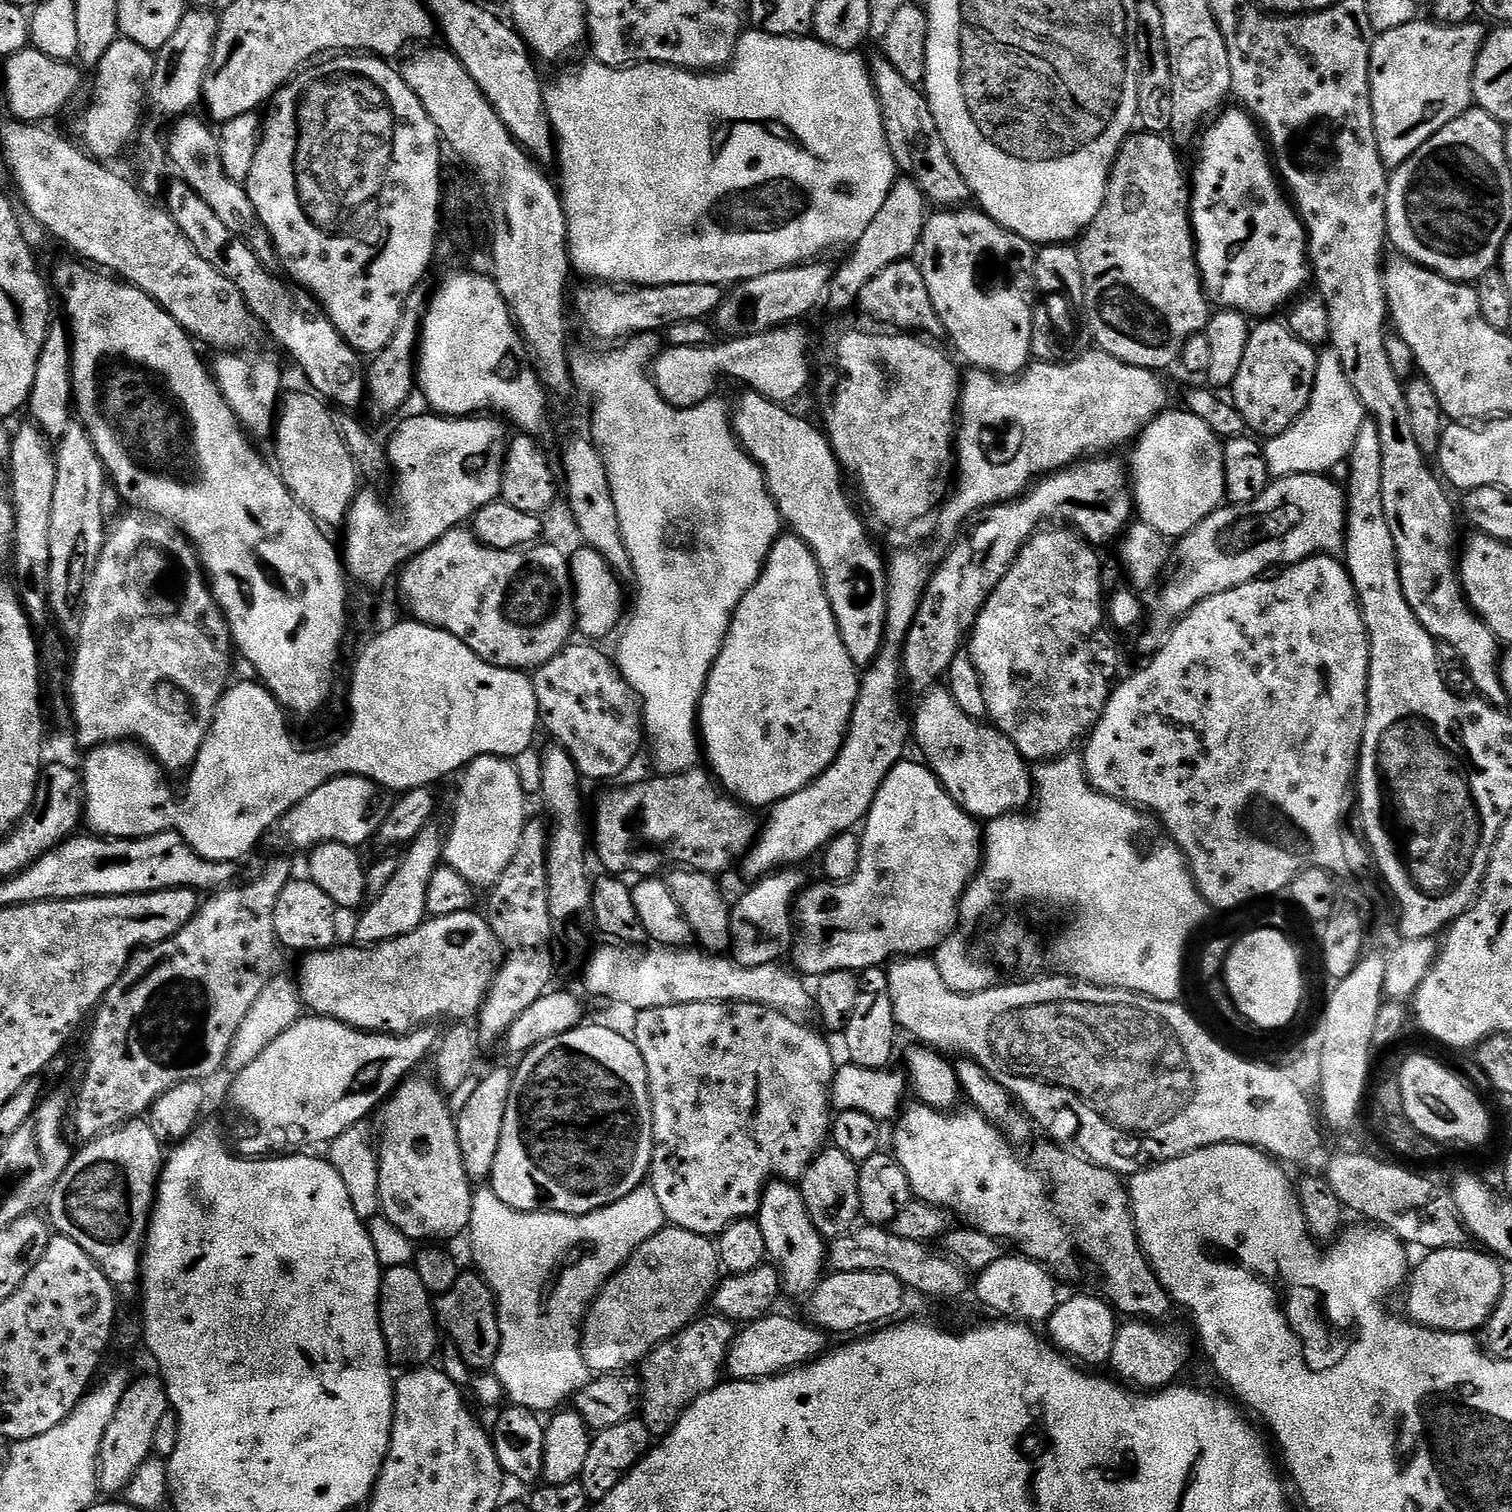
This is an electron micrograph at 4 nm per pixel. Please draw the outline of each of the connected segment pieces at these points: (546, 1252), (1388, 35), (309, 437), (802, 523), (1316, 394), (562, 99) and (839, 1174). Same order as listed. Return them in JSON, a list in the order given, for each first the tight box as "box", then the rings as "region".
[{"box":[470,1186,665,1414],"region":[[[651,1186],[630,1190],[626,1198],[581,1216],[519,1212],[502,1203],[491,1187],[475,1189],[470,1225],[472,1256],[476,1259],[475,1267],[496,1295],[500,1353],[494,1365],[494,1375],[502,1382],[505,1397],[515,1407],[537,1414],[552,1414],[588,1385],[594,1373],[586,1366],[580,1353],[580,1334],[588,1308],[604,1288],[604,1283],[634,1255],[638,1246],[654,1238],[654,1234],[665,1227],[662,1205]]]},{"box":[1370,18,1486,170],"region":[[[1417,18],[1398,30],[1386,30],[1372,41],[1370,50],[1370,90],[1372,91],[1372,109],[1374,110],[1374,134],[1378,138],[1378,154],[1385,168],[1395,170],[1406,162],[1442,126],[1454,122],[1473,107],[1472,79],[1478,54],[1484,45],[1486,28],[1477,22],[1467,24],[1442,24],[1431,19]]]},{"box":[274,391,358,525],"region":[[[311,391],[285,395],[274,425],[276,440],[275,467],[295,500],[321,525],[345,523],[358,491],[358,469],[350,450],[340,437],[337,417],[321,397]]]},{"box":[730,391,888,669],"region":[[[756,391],[741,392],[736,404],[734,400],[734,407],[730,412],[732,430],[748,457],[764,469],[764,481],[768,493],[774,498],[776,508],[780,511],[781,521],[787,527],[789,524],[792,527],[789,528],[791,535],[806,542],[806,546],[814,554],[824,579],[830,610],[834,610],[836,625],[842,634],[842,646],[846,646],[846,654],[850,654],[857,669],[867,669],[884,647],[884,623],[888,609],[888,570],[885,557],[880,557],[879,550],[872,545],[859,514],[852,509],[852,504],[844,493],[845,477],[827,435],[817,425],[816,429],[810,421],[787,412],[789,409],[783,403],[767,400]]]},{"box":[1263,346,1364,477],"region":[[[1331,346],[1325,347],[1316,361],[1314,390],[1310,394],[1308,409],[1290,427],[1282,430],[1282,434],[1269,436],[1263,441],[1269,477],[1298,474],[1319,476],[1331,473],[1331,468],[1336,468],[1339,464],[1341,467],[1352,454],[1354,438],[1358,438],[1358,430],[1364,419],[1364,407],[1358,394],[1354,394],[1354,386],[1346,382],[1338,354]]]},{"box":[544,30,898,288],"region":[[[748,30],[748,31],[745,31],[745,32],[744,32],[744,33],[743,33],[743,35],[741,35],[741,38],[740,38],[740,41],[738,41],[738,42],[737,42],[737,44],[736,44],[736,52],[735,52],[735,54],[733,54],[733,55],[732,55],[732,63],[731,63],[731,65],[730,65],[730,66],[729,66],[729,67],[727,67],[727,68],[725,68],[725,69],[723,69],[723,70],[713,70],[713,71],[711,71],[711,72],[690,72],[690,71],[688,71],[688,69],[686,69],[686,68],[673,68],[673,67],[672,67],[672,65],[670,65],[670,64],[638,64],[638,65],[635,65],[635,66],[633,66],[633,67],[630,67],[630,68],[607,68],[607,67],[606,67],[606,66],[605,66],[605,65],[604,65],[604,64],[600,64],[600,63],[598,63],[598,62],[597,62],[597,61],[596,61],[596,60],[595,60],[595,59],[594,59],[594,58],[588,58],[588,61],[586,61],[586,62],[585,62],[585,64],[580,64],[580,65],[578,65],[578,66],[577,66],[577,68],[572,68],[572,69],[570,69],[570,70],[569,70],[569,72],[564,72],[564,73],[562,73],[562,74],[561,74],[561,76],[560,76],[560,77],[558,77],[558,78],[557,78],[557,80],[556,80],[556,81],[554,81],[554,82],[553,82],[553,84],[552,84],[552,85],[551,85],[551,84],[550,84],[550,83],[549,83],[549,84],[548,84],[548,85],[547,85],[547,87],[545,87],[545,90],[544,90],[544,105],[545,105],[545,106],[546,106],[546,107],[547,107],[547,108],[548,108],[548,117],[549,117],[549,118],[550,118],[550,122],[551,122],[551,123],[552,123],[552,134],[553,134],[553,137],[554,137],[554,139],[555,139],[555,142],[556,142],[556,160],[557,160],[557,161],[558,161],[558,165],[559,165],[559,164],[560,164],[560,180],[559,180],[559,176],[558,176],[558,191],[559,191],[559,193],[560,193],[560,198],[561,198],[561,200],[563,200],[563,202],[564,202],[564,212],[565,212],[565,214],[567,214],[567,215],[568,215],[568,258],[569,258],[569,261],[570,261],[570,264],[571,264],[571,267],[572,267],[572,268],[573,268],[573,269],[575,269],[575,271],[576,271],[576,268],[577,268],[577,270],[578,270],[578,271],[580,271],[580,272],[581,272],[581,274],[582,274],[582,275],[584,275],[584,278],[587,278],[587,279],[588,279],[588,280],[589,280],[589,281],[592,281],[592,282],[611,282],[611,283],[613,283],[613,284],[615,284],[615,285],[617,285],[617,286],[635,286],[635,287],[638,287],[638,288],[649,288],[649,287],[650,287],[650,286],[666,286],[666,285],[667,285],[667,284],[689,284],[689,283],[690,283],[690,282],[706,282],[706,283],[707,283],[707,284],[719,284],[719,285],[721,285],[721,286],[724,286],[724,285],[727,285],[727,283],[726,283],[726,282],[727,282],[727,280],[732,280],[732,281],[731,281],[731,282],[743,282],[743,281],[745,281],[745,280],[749,280],[749,279],[750,279],[750,278],[758,278],[758,277],[759,277],[759,276],[761,276],[761,275],[762,275],[762,274],[770,274],[770,273],[771,273],[771,272],[773,272],[773,271],[774,271],[774,270],[782,270],[782,269],[783,269],[783,268],[787,268],[787,267],[789,267],[789,266],[795,266],[795,265],[797,265],[797,264],[807,264],[807,263],[809,263],[809,262],[812,262],[812,261],[815,261],[815,260],[816,260],[816,259],[817,259],[817,257],[819,257],[819,256],[816,256],[816,255],[818,255],[818,254],[819,254],[819,252],[828,252],[828,251],[830,251],[830,250],[831,250],[831,248],[840,248],[840,247],[842,247],[842,246],[843,246],[843,244],[847,244],[847,246],[852,246],[852,245],[854,245],[854,244],[855,244],[855,243],[856,243],[856,240],[858,240],[858,239],[860,239],[860,238],[862,238],[862,234],[863,234],[863,231],[864,231],[864,230],[866,230],[866,228],[867,228],[867,227],[868,227],[868,226],[870,226],[870,222],[874,222],[874,218],[876,218],[876,217],[877,217],[877,215],[878,215],[878,210],[880,210],[880,209],[881,209],[881,207],[882,207],[882,205],[883,205],[883,202],[884,202],[884,201],[885,201],[885,200],[886,200],[886,198],[887,198],[887,195],[888,195],[888,194],[890,194],[890,190],[891,190],[891,188],[892,188],[892,184],[893,184],[893,183],[895,183],[895,181],[896,181],[896,180],[897,180],[897,179],[898,179],[898,169],[897,169],[897,167],[896,167],[896,163],[895,163],[895,162],[894,162],[894,158],[893,158],[893,157],[892,157],[892,151],[891,151],[891,150],[890,150],[890,142],[886,142],[886,130],[885,130],[885,129],[884,129],[884,119],[883,119],[883,118],[882,118],[882,110],[881,110],[881,109],[880,109],[880,103],[879,103],[879,102],[878,102],[878,98],[877,98],[877,97],[876,97],[876,91],[875,91],[875,90],[874,90],[874,86],[873,86],[873,85],[872,85],[872,73],[871,73],[871,71],[870,71],[870,68],[869,68],[869,65],[868,65],[868,64],[867,64],[867,63],[866,63],[866,60],[863,60],[863,58],[862,58],[862,57],[860,57],[860,54],[857,54],[857,53],[856,53],[856,52],[843,52],[843,51],[842,51],[842,50],[834,50],[834,49],[833,49],[833,48],[831,48],[831,47],[830,47],[830,46],[826,46],[826,45],[825,45],[825,44],[824,44],[824,43],[823,43],[823,42],[821,42],[821,40],[818,40],[818,39],[815,39],[815,38],[797,38],[797,37],[795,37],[795,36],[771,36],[771,35],[770,35],[770,34],[766,34],[766,33],[765,33],[765,32],[762,32],[762,31],[759,31],[759,30]]]},{"box":[798,1146,861,1241],"region":[[[828,1146],[816,1155],[814,1162],[810,1162],[806,1174],[798,1181],[802,1202],[806,1202],[806,1210],[825,1241],[834,1241],[857,1227],[861,1219],[858,1198],[859,1173],[857,1161],[852,1160],[842,1150]]]}]

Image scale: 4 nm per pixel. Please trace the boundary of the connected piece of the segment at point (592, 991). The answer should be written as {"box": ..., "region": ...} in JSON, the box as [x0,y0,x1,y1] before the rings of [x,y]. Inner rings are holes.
{"box":[583,942,814,1018],"region":[[[616,942],[605,943],[605,948],[600,948],[591,953],[587,957],[586,963],[583,965],[584,968],[584,988],[592,996],[605,996],[608,1000],[617,1000],[620,1004],[625,1004],[626,1007],[632,1008],[631,1010],[639,1010],[641,1008],[657,1008],[658,1006],[678,1006],[679,1004],[693,1004],[694,1002],[714,1002],[715,1004],[761,1004],[766,1006],[770,1010],[778,1010],[782,1014],[787,1016],[794,1016],[797,1018],[804,1018],[804,1015],[809,1011],[810,1013],[814,1008],[814,996],[808,988],[803,979],[795,971],[792,972],[788,968],[783,968],[785,965],[783,963],[777,962],[774,964],[763,964],[762,966],[742,966],[736,963],[735,960],[729,958],[724,954],[705,954],[703,951],[695,950],[696,952],[688,952],[684,948],[666,948],[663,946],[652,946],[649,947],[649,952],[640,952],[639,947],[636,946],[621,946]]]}

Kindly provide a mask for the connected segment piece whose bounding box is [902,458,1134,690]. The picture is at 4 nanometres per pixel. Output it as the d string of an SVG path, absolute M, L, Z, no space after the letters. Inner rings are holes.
M1089 458L1071 468L1062 468L1059 472L1043 477L1032 485L1031 489L1007 504L993 504L984 509L967 525L969 536L961 535L956 545L944 556L944 565L937 567L932 573L930 582L924 591L924 601L918 606L918 614L914 618L912 628L902 645L902 676L919 690L927 690L939 685L948 675L948 668L954 658L961 652L966 637L976 624L976 619L990 594L1006 578L1010 566L1018 558L1022 546L1037 531L1038 526L1055 522L1067 526L1083 536L1089 544L1101 546L1117 539L1124 529L1134 520L1134 493L1130 487L1130 472L1112 458Z

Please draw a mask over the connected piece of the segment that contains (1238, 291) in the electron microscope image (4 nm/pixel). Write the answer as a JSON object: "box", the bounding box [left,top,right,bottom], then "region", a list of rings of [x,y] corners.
{"box":[1190,108,1309,318],"region":[[[1230,108],[1221,111],[1203,129],[1198,140],[1200,153],[1196,156],[1196,169],[1190,172],[1190,211],[1196,238],[1196,261],[1204,293],[1217,309],[1242,312],[1249,318],[1272,318],[1277,315],[1276,308],[1291,305],[1309,287],[1308,233],[1276,175],[1261,129],[1243,108]]]}

